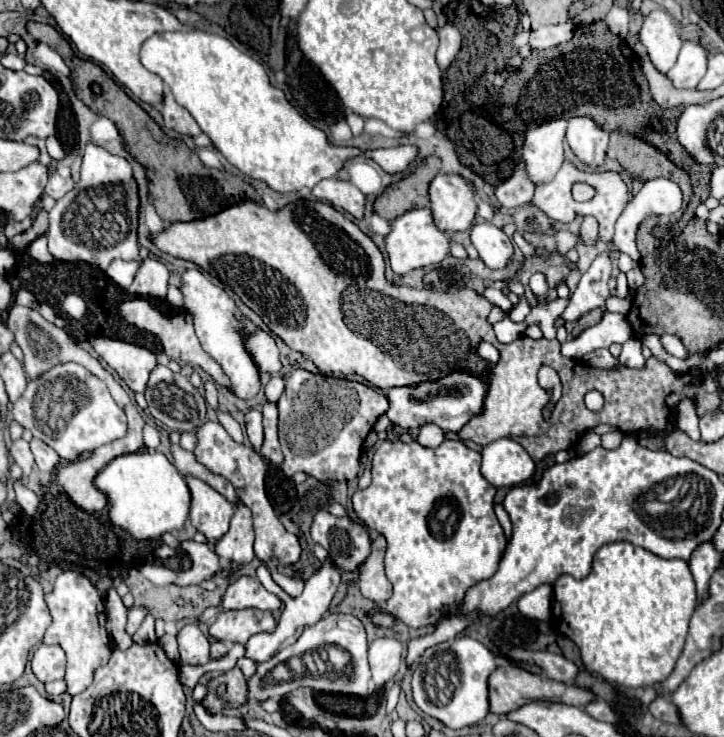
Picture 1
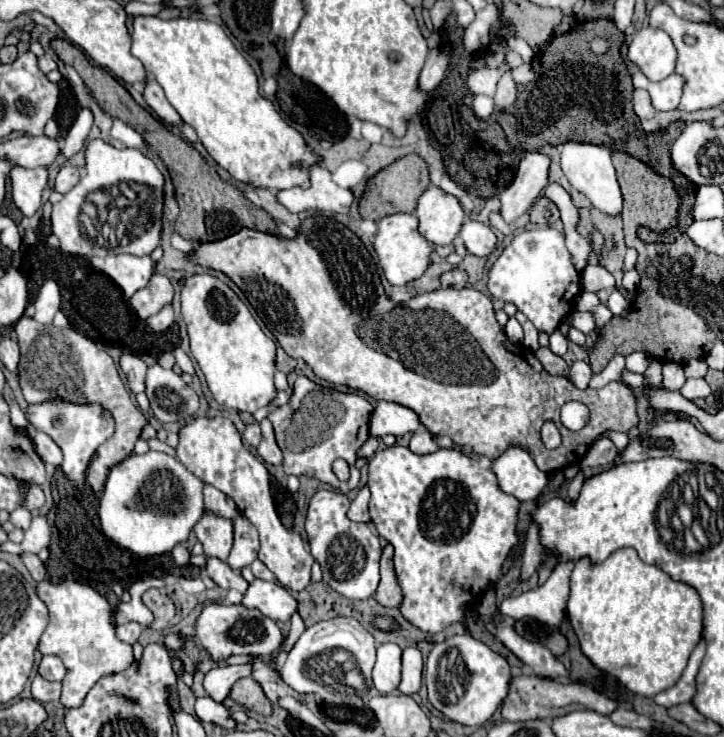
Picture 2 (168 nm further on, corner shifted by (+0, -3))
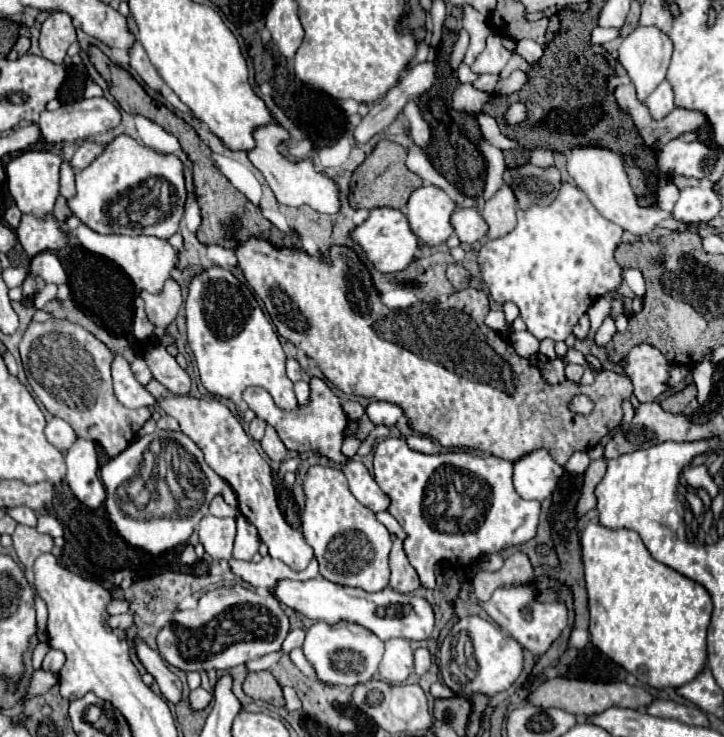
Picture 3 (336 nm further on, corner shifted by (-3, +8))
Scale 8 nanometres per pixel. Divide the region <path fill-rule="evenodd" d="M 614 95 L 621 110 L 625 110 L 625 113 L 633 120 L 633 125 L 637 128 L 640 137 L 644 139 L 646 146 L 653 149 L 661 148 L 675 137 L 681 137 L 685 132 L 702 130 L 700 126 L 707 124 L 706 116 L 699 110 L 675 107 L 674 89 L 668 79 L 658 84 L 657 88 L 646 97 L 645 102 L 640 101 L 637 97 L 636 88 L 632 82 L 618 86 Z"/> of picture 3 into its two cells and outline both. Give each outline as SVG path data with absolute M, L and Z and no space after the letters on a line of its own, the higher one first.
M664 79L651 94L646 97L645 104L652 117L662 119L674 110L674 89L668 79Z
M634 83L622 84L614 92L621 110L633 120L640 137L644 139L646 146L659 149L675 137L681 137L685 132L702 130L702 124L706 126L707 118L699 110L674 107L666 117L655 119L645 102L637 97Z

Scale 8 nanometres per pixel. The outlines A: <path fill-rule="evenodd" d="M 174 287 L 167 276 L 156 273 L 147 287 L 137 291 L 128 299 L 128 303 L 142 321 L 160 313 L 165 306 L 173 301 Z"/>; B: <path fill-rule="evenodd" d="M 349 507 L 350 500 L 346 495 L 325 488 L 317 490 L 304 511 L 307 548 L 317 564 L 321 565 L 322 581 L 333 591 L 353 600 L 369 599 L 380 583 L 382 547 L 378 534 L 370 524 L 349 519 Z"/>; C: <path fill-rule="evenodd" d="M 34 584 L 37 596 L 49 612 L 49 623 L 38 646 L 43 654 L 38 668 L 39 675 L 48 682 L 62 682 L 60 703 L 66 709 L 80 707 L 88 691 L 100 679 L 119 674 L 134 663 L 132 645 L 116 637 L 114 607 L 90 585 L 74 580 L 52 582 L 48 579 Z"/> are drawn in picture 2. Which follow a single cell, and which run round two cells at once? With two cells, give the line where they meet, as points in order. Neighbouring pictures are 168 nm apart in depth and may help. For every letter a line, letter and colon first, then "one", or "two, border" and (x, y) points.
A: one
B: one
C: two, border (43, 656), (45, 654), (54, 654), (64, 664), (65, 674), (62, 682)

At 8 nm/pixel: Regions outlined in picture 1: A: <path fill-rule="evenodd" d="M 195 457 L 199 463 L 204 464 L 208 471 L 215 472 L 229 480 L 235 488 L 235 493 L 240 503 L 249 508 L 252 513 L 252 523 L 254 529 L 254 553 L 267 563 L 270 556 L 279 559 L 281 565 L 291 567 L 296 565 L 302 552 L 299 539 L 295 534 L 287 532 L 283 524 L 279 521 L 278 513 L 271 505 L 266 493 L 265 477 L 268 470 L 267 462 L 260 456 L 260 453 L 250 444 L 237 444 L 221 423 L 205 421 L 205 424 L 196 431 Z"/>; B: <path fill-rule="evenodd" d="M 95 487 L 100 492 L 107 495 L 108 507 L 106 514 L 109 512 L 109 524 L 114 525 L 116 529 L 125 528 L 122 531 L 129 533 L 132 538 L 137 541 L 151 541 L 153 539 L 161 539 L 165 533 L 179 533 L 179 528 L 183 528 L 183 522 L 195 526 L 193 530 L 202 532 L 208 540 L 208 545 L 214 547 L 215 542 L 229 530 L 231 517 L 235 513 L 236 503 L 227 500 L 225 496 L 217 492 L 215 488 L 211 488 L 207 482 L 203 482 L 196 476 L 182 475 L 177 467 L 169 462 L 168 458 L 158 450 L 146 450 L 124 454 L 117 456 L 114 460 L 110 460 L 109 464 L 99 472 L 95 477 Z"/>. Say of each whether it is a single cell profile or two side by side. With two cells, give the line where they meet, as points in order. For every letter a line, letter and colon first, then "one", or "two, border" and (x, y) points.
A: one
B: two, border (184, 475), (183, 478), (190, 496), (188, 521)

